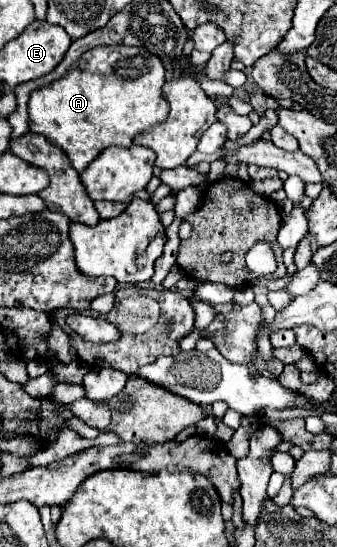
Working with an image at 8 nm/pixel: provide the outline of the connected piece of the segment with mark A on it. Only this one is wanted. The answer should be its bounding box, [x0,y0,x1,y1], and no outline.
[28,46,168,172]

